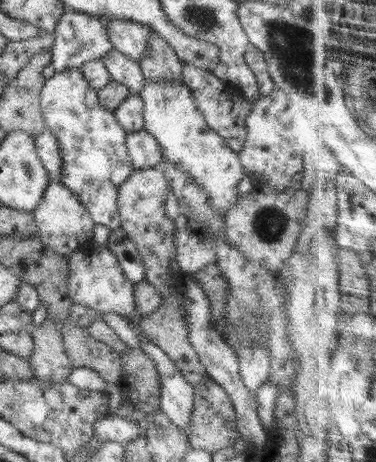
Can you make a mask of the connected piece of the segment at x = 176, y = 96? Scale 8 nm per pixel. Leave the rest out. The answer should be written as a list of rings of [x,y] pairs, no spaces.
[[[146,82],[139,96],[143,101],[143,130],[158,142],[163,159],[172,161],[194,179],[211,196],[210,208],[225,218],[230,207],[238,202],[240,193],[236,186],[245,177],[239,154],[211,130],[190,90],[183,84]]]

